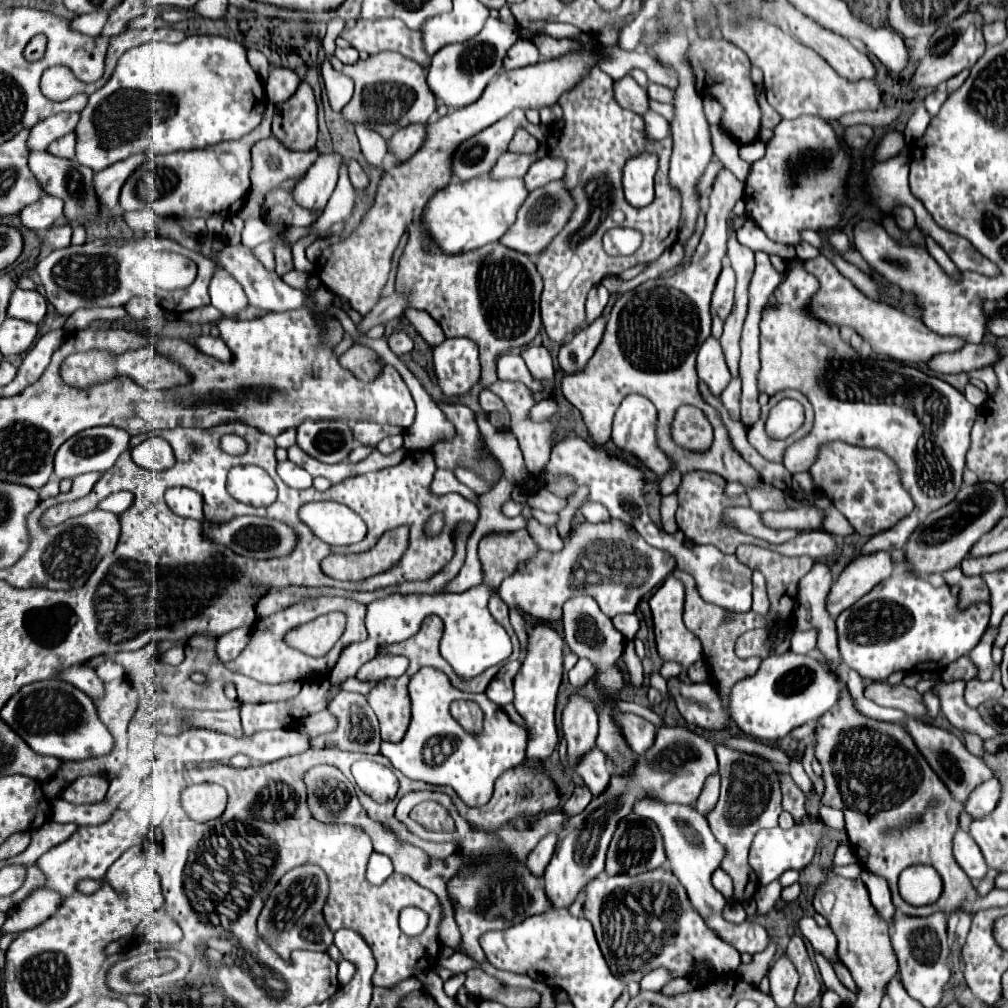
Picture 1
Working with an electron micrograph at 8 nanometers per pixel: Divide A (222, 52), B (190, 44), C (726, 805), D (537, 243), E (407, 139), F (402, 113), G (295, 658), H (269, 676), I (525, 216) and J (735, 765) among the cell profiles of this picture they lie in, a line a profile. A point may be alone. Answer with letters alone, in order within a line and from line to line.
A B
C J
D I
E
F
G H

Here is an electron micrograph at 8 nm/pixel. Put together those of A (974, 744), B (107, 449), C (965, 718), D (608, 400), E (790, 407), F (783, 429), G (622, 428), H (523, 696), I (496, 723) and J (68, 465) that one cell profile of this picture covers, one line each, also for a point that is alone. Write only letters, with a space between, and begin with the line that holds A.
A
B J
C
D
E F
G
H
I

